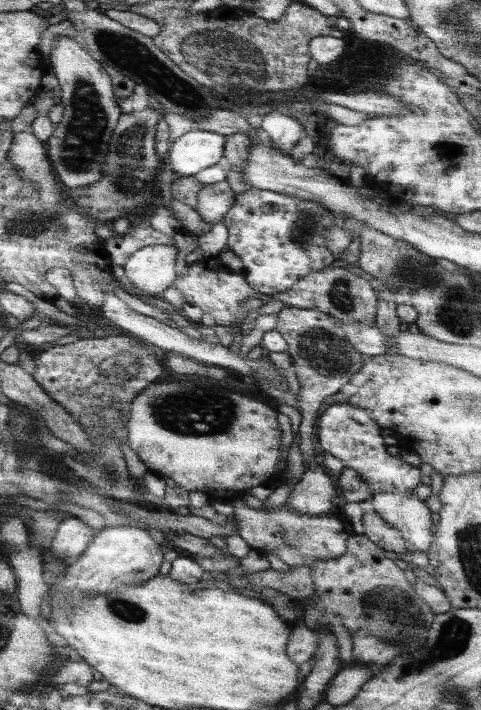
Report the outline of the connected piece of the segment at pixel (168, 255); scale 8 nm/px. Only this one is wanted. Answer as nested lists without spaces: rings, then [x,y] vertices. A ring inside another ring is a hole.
[[[155,244],[139,248],[134,254],[131,254],[123,266],[126,278],[130,279],[134,288],[138,288],[142,294],[162,297],[166,288],[171,286],[177,278],[174,266],[178,256],[178,247],[176,245]]]

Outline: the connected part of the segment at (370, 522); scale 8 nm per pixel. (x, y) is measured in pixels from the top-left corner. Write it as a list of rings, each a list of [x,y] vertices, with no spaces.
[[[364,511],[362,522],[364,526],[363,534],[374,544],[377,544],[378,548],[398,554],[406,553],[406,543],[402,535],[399,534],[398,529],[390,526],[381,516],[378,516],[376,511]]]

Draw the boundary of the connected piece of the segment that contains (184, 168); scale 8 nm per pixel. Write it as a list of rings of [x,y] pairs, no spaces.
[[[190,130],[182,134],[172,143],[166,163],[174,171],[175,178],[194,176],[204,168],[214,166],[222,156],[225,143],[225,137],[215,132],[206,132],[205,130]]]

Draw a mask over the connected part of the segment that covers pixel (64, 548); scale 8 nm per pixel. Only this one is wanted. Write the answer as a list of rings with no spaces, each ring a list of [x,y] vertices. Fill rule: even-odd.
[[[73,516],[59,522],[49,549],[69,565],[78,560],[95,534],[81,519]]]

